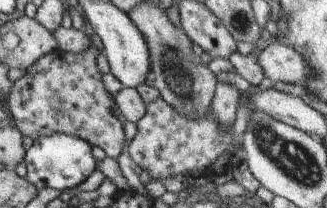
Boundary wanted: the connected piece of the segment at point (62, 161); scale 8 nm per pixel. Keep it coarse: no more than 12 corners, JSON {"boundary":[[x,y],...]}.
{"boundary":[[63,132],[24,151],[36,191],[72,189],[95,171],[86,141]]}

